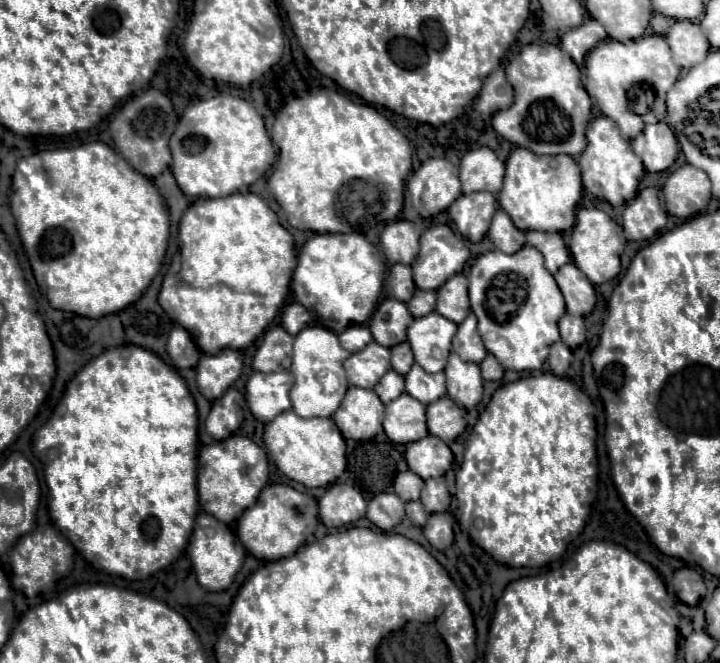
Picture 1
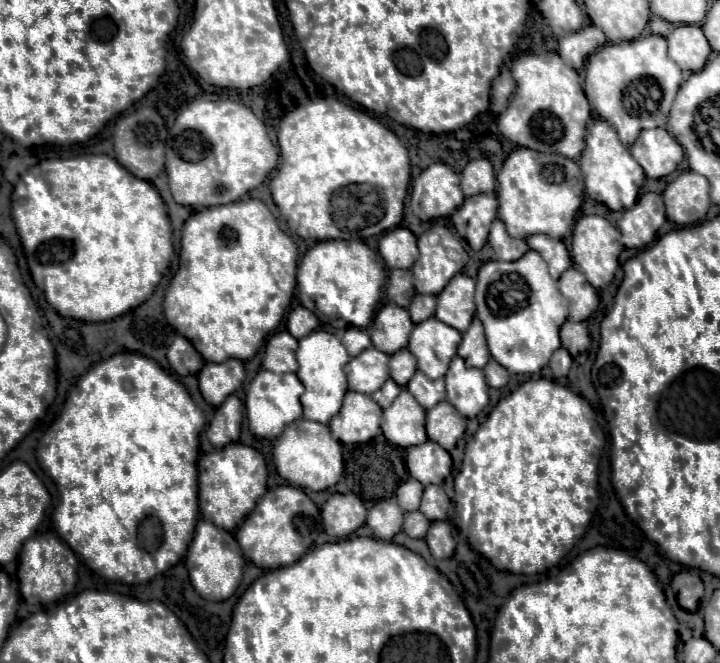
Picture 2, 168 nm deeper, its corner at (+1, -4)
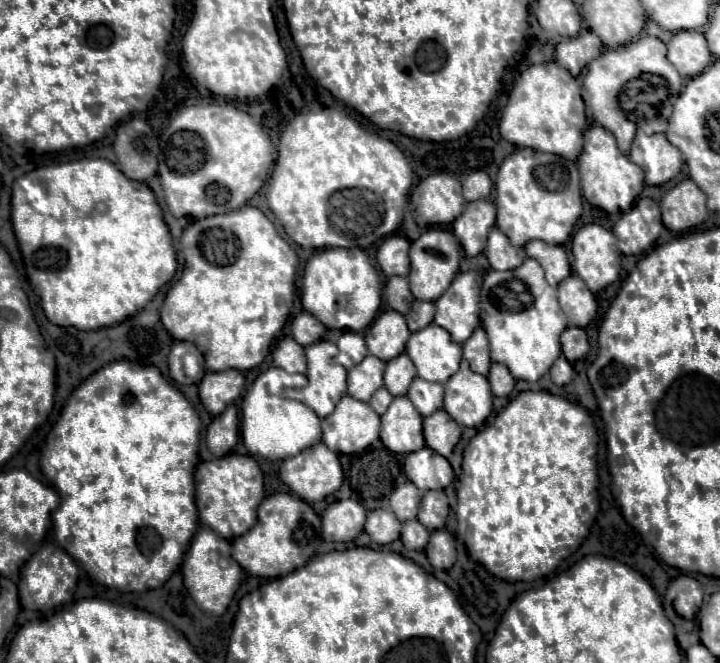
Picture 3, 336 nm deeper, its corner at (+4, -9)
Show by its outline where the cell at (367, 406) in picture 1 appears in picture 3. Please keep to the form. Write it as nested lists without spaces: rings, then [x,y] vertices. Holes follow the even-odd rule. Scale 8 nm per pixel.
[[[349,395],[341,397],[335,411],[321,419],[323,441],[335,453],[361,453],[379,439],[379,415],[373,409]]]

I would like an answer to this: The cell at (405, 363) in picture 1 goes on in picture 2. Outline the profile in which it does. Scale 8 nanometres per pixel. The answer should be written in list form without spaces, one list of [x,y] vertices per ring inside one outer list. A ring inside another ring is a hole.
[[[402,348],[390,356],[390,378],[396,380],[396,384],[406,386],[406,382],[414,376],[414,372],[416,372],[416,358],[408,348]]]

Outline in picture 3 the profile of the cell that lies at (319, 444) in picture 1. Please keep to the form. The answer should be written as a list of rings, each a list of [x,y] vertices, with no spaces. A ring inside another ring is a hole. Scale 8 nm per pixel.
[[[317,443],[317,445],[309,447],[309,449],[303,449],[297,457],[285,459],[281,463],[279,475],[281,475],[283,483],[307,503],[323,501],[327,495],[335,493],[343,483],[343,469],[339,459],[337,459],[337,453],[327,449],[325,443]]]

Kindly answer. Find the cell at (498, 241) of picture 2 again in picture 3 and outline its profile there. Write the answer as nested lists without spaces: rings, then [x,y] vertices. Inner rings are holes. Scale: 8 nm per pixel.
[[[493,227],[489,233],[485,255],[491,263],[491,269],[497,269],[497,271],[517,269],[527,257],[525,251],[521,247],[513,247],[497,227]]]

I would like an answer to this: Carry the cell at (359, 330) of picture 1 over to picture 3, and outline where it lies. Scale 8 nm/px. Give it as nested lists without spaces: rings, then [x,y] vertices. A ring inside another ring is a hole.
[[[347,331],[339,341],[337,341],[337,347],[339,347],[339,359],[343,359],[343,365],[347,369],[351,369],[353,365],[361,363],[369,351],[367,351],[367,345],[363,341],[363,335],[357,333],[357,331]]]

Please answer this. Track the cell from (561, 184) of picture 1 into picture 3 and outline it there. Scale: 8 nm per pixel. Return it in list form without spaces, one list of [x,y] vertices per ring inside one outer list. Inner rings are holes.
[[[517,149],[497,173],[495,181],[497,227],[509,237],[511,245],[523,247],[527,241],[541,239],[551,245],[563,245],[583,211],[579,171],[573,161],[535,149]]]

